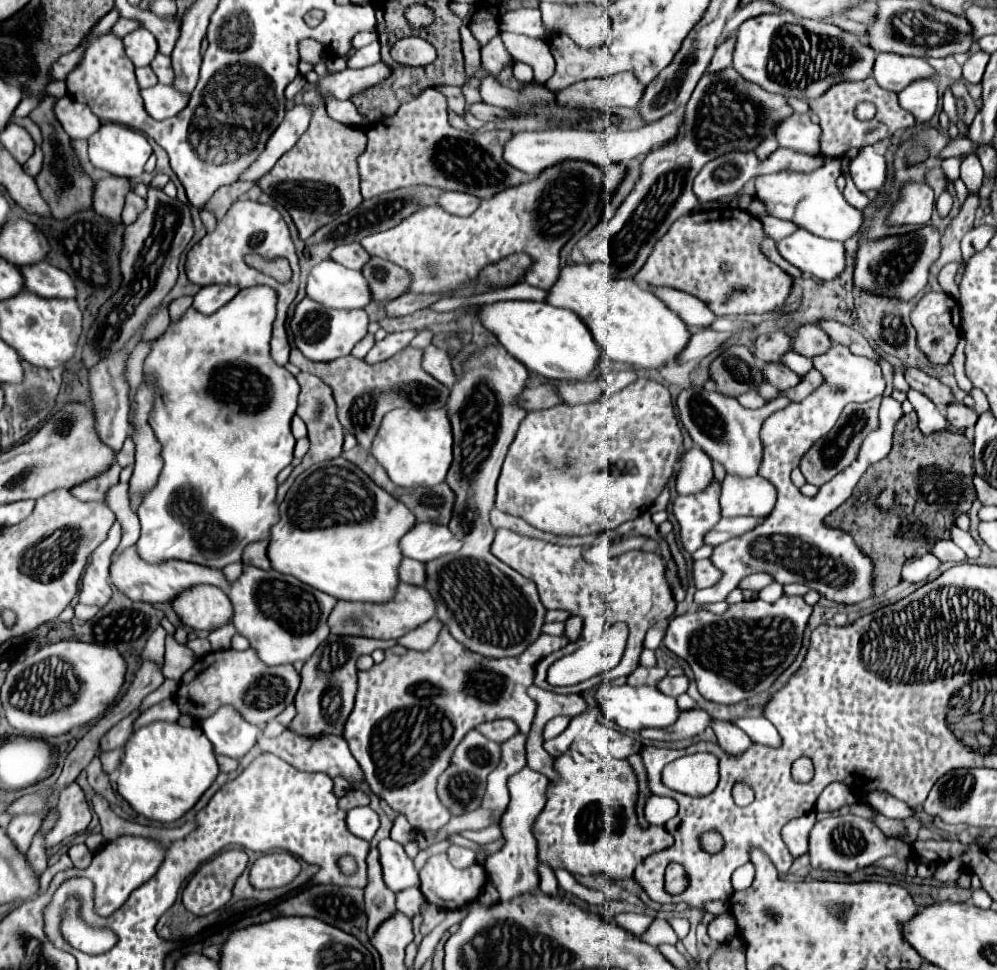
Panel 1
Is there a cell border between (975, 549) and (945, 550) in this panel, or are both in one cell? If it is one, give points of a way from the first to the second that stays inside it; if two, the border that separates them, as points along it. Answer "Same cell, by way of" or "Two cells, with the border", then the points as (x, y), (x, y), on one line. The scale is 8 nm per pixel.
Two cells, with the border (950, 539), (957, 546), (959, 546), (959, 548), (962, 548), (965, 551), (965, 554), (968, 556), (968, 559)

